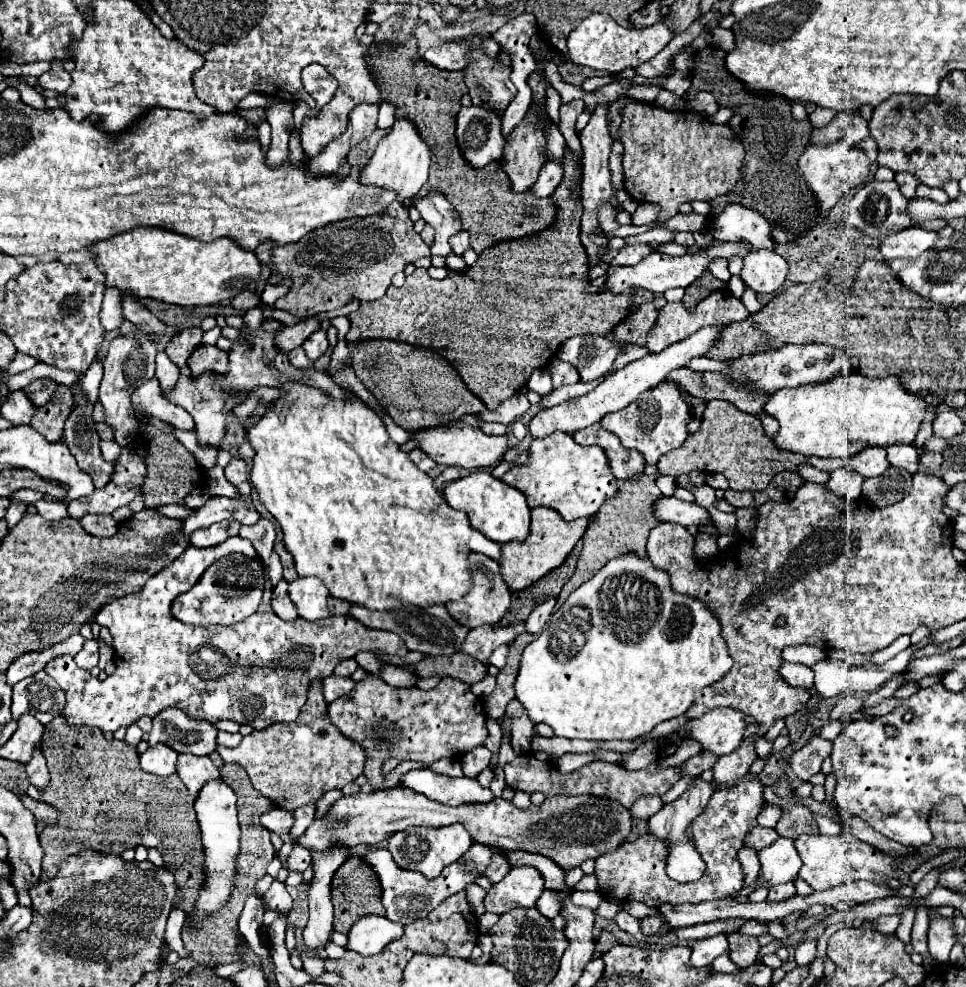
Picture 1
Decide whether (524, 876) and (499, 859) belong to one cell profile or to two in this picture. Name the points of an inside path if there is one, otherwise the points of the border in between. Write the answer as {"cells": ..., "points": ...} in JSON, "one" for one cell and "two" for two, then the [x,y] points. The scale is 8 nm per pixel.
{"cells":"two","points":[[493,884],[499,883],[508,874],[508,871],[510,871],[510,869],[512,869],[513,866]]}

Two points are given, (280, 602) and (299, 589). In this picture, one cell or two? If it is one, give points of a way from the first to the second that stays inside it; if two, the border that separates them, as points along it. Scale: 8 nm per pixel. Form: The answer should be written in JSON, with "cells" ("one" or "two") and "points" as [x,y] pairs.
{"cells":"two","points":[[289,584],[289,598],[292,599],[293,606],[295,606],[295,608],[297,609],[297,616],[299,616],[299,618]]}

